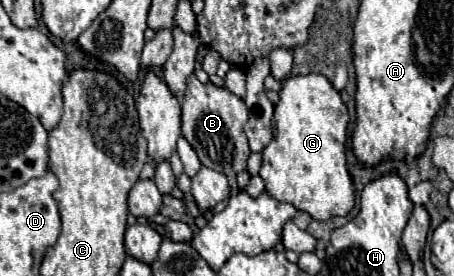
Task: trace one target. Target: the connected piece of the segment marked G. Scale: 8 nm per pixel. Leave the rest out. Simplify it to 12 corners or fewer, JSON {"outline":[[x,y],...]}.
{"outline":[[324,75],[286,79],[266,193],[316,221],[346,217],[350,121]]}

